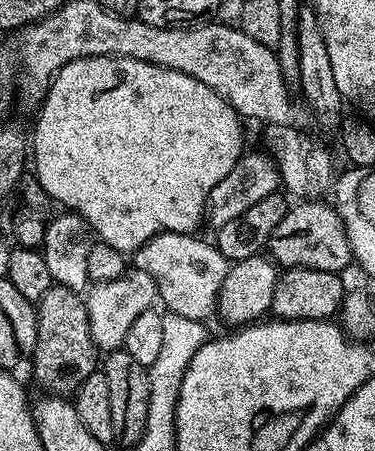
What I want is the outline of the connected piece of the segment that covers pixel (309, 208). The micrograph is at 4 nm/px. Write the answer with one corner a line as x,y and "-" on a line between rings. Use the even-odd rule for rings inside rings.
303,199
292,204
286,215
277,223
269,242
269,256
283,269
316,269
342,274
347,264
352,264
351,244
338,209
322,205
319,199

